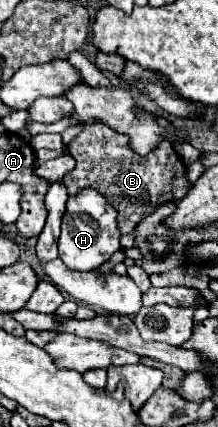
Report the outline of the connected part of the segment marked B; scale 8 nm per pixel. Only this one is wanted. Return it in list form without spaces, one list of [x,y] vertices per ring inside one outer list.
[[[94,122],[68,144],[68,152],[76,160],[76,168],[64,176],[68,196],[76,196],[82,188],[100,192],[116,208],[122,234],[130,234],[142,218],[150,216],[166,202],[178,202],[192,188],[186,176],[186,166],[170,142],[162,142],[158,150],[148,156],[136,156],[136,152],[128,148],[128,136]]]

